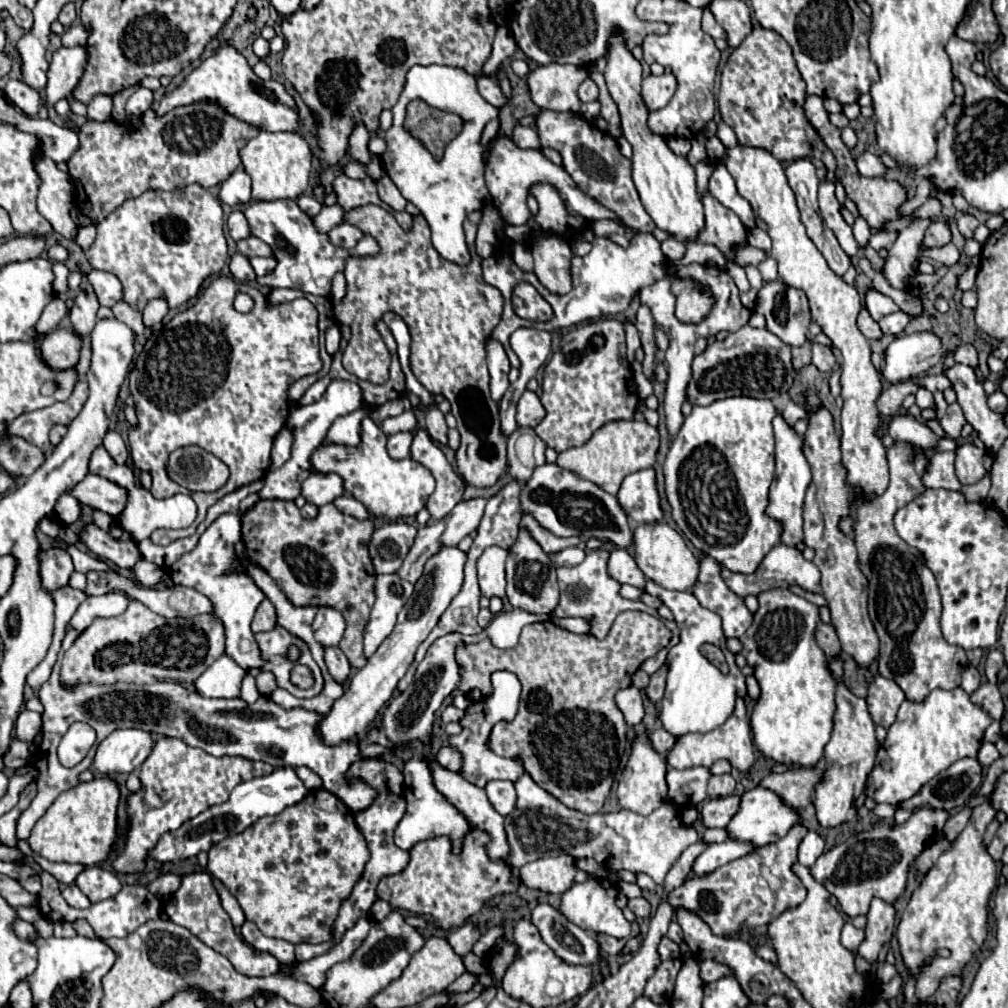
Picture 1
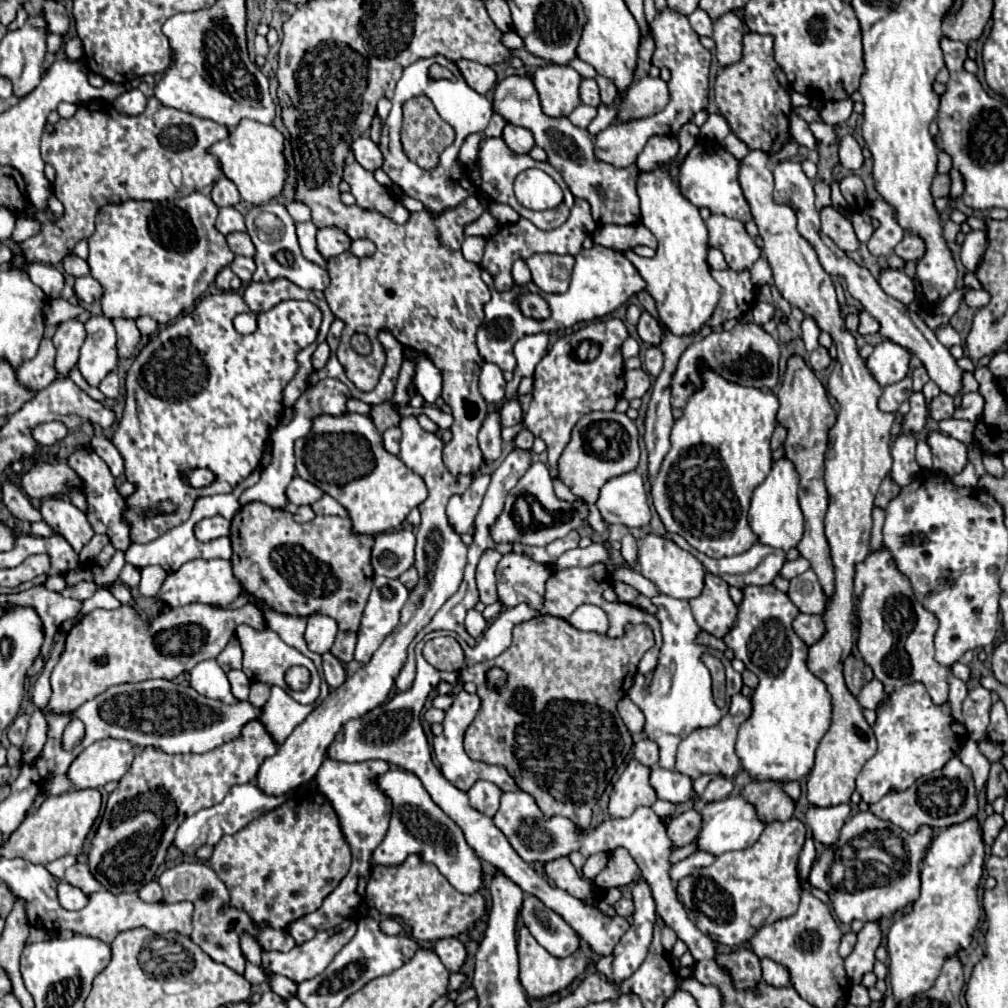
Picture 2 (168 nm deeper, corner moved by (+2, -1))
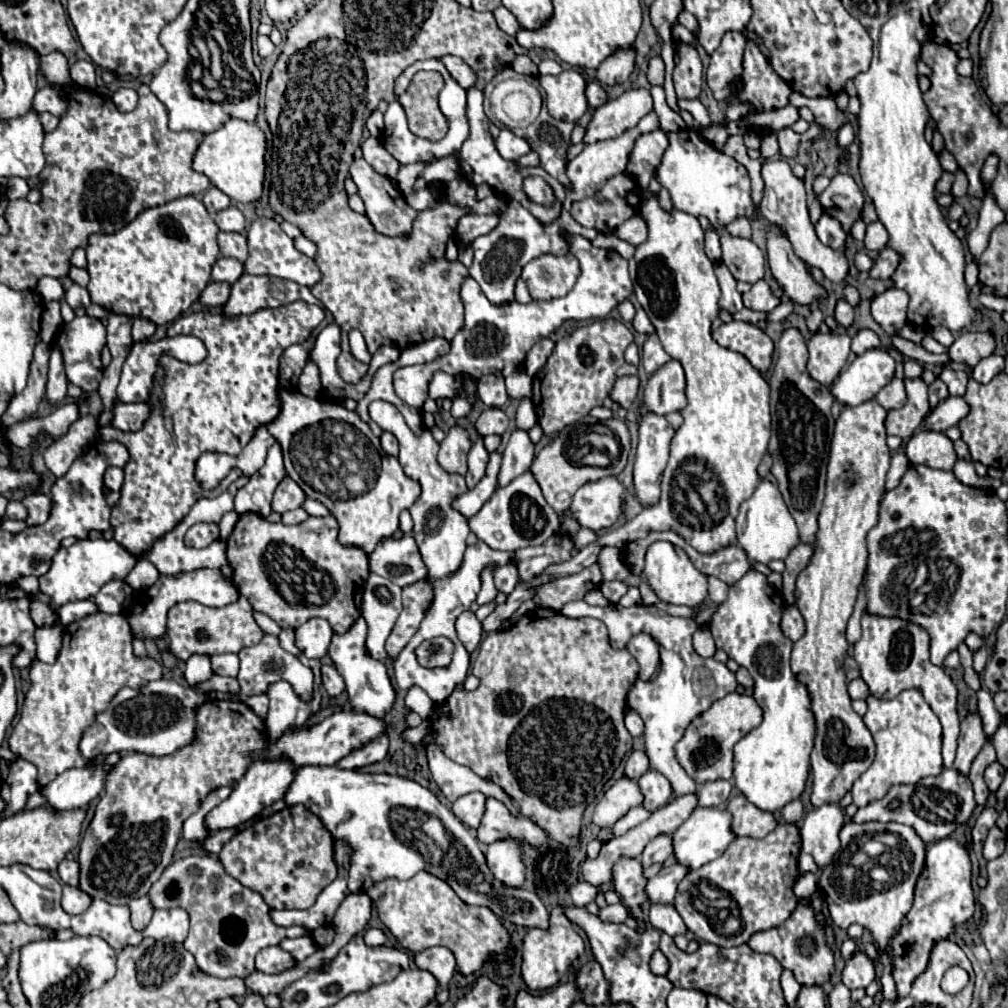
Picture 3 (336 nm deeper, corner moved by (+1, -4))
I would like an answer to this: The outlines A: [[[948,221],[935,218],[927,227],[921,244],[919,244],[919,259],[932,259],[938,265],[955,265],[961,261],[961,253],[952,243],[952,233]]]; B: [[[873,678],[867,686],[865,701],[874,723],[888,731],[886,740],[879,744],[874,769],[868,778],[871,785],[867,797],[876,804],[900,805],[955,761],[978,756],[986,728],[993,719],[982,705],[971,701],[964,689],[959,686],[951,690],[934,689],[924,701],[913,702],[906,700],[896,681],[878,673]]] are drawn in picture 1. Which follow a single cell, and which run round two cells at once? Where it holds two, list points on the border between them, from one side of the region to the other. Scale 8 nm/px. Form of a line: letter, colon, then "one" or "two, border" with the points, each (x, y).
A: two, border (951, 242), (936, 247), (927, 247), (920, 244)
B: two, border (905, 700), (901, 703), (895, 720), (887, 730)

